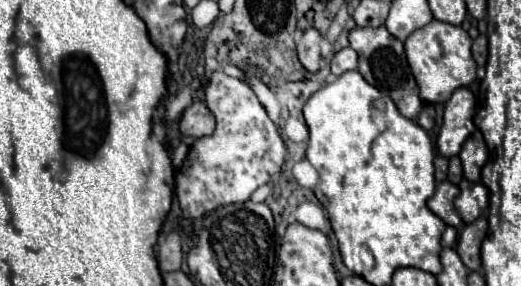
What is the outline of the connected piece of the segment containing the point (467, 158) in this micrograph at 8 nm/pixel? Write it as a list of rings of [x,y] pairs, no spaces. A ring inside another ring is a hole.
[[[475,132],[467,138],[459,158],[463,162],[465,178],[469,182],[479,182],[481,180],[481,168],[489,160],[489,150],[487,150],[487,144],[485,144],[481,132]]]

